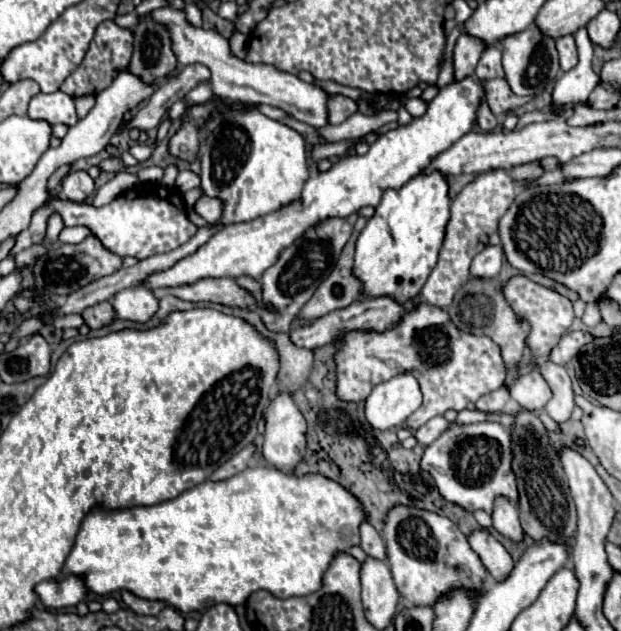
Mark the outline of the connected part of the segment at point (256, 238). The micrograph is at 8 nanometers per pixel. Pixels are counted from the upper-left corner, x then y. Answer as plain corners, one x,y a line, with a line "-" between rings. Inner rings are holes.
465,76
463,80
455,80
453,84
441,88
437,96
429,102
425,116
413,118
411,124
399,126
383,136
379,136
365,156
343,156
339,162
331,166
327,172
311,174
305,182
301,198
291,202
271,214
265,214
251,222
229,224
221,232
213,236
205,246
201,246
193,256
179,260
173,268
153,274
145,280
151,290
177,286
177,284
193,284
193,280
201,280
205,276
217,278
239,278
253,276
259,278
267,268
271,268
281,252
289,248
299,236
303,236
309,228
317,226
327,218
347,218
353,212
359,212
363,206
377,206
387,188
401,188
413,176
423,172
429,162
451,148
461,136
473,130
477,124
477,110
485,102
483,82
473,76

